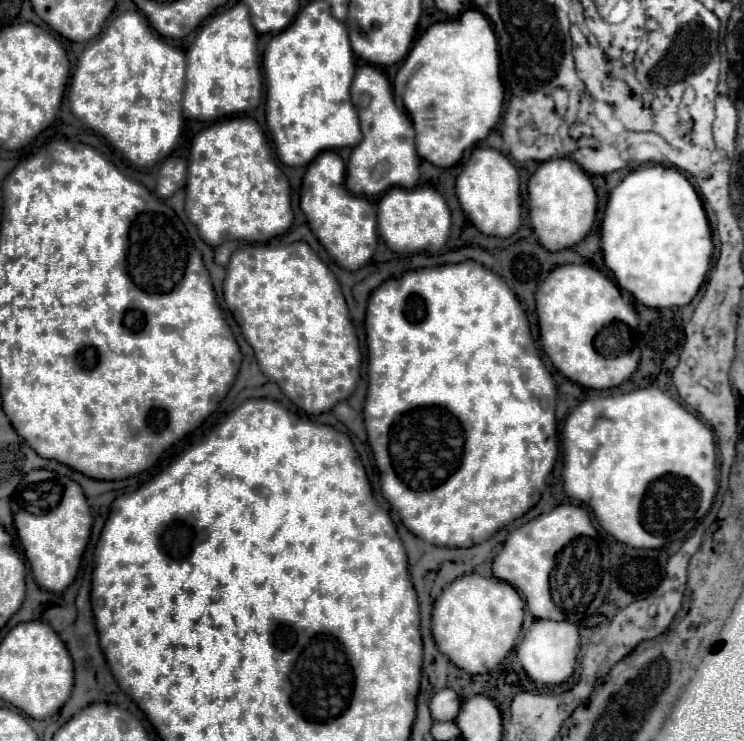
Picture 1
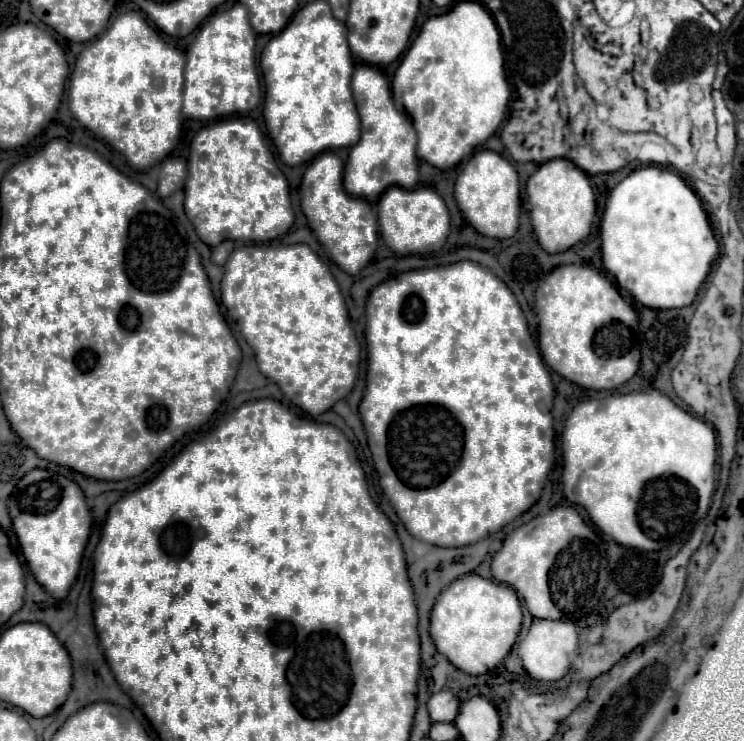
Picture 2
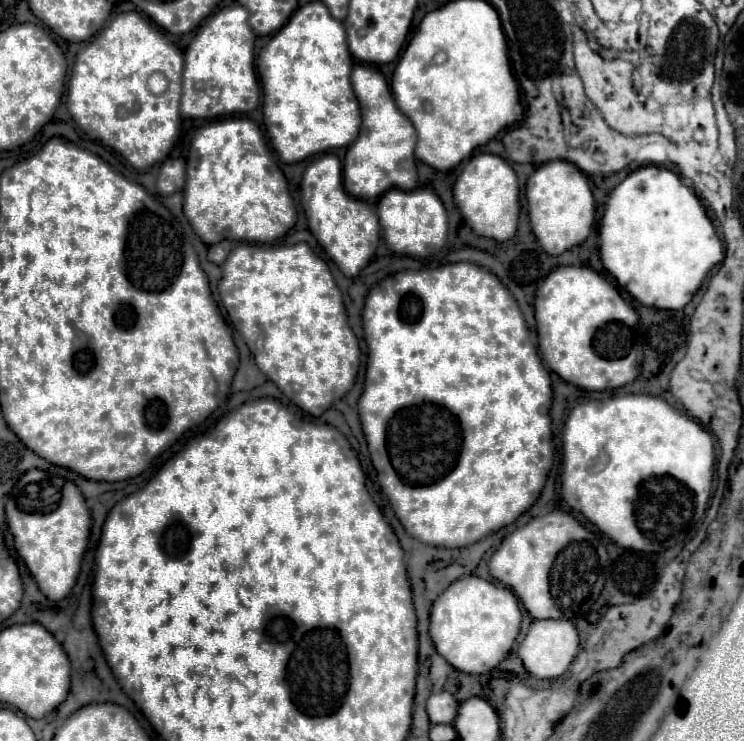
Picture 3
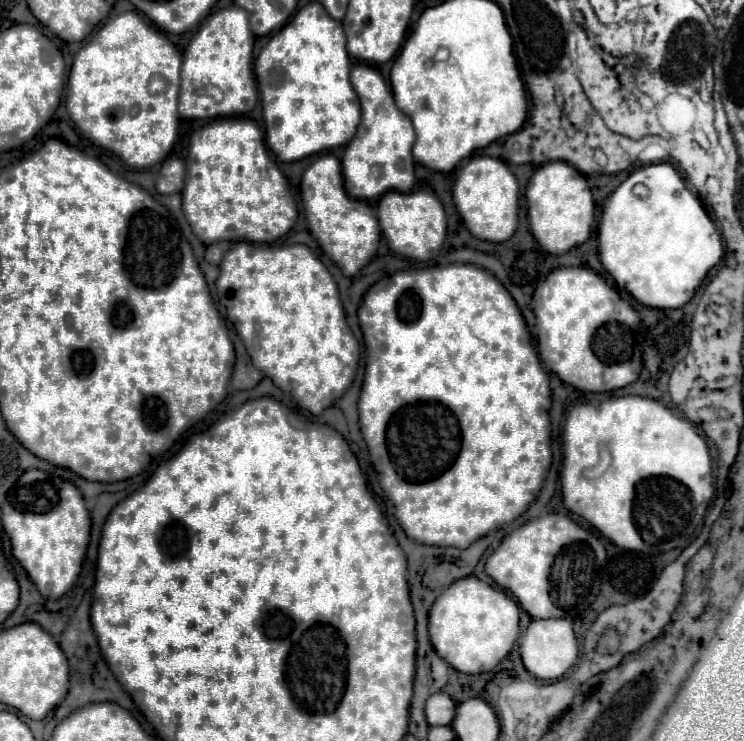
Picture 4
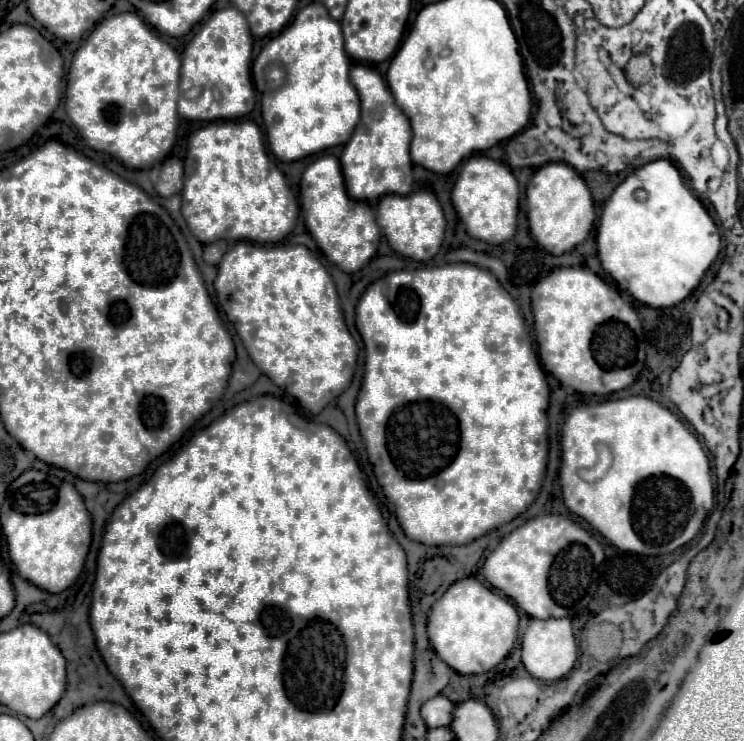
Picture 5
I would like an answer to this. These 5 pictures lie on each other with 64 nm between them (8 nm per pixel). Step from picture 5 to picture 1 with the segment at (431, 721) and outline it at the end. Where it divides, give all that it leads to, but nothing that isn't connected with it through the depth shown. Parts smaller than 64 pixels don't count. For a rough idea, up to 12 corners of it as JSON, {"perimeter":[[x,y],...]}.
{"perimeter":[[442,688],[430,700],[432,720],[458,716],[460,698]]}

